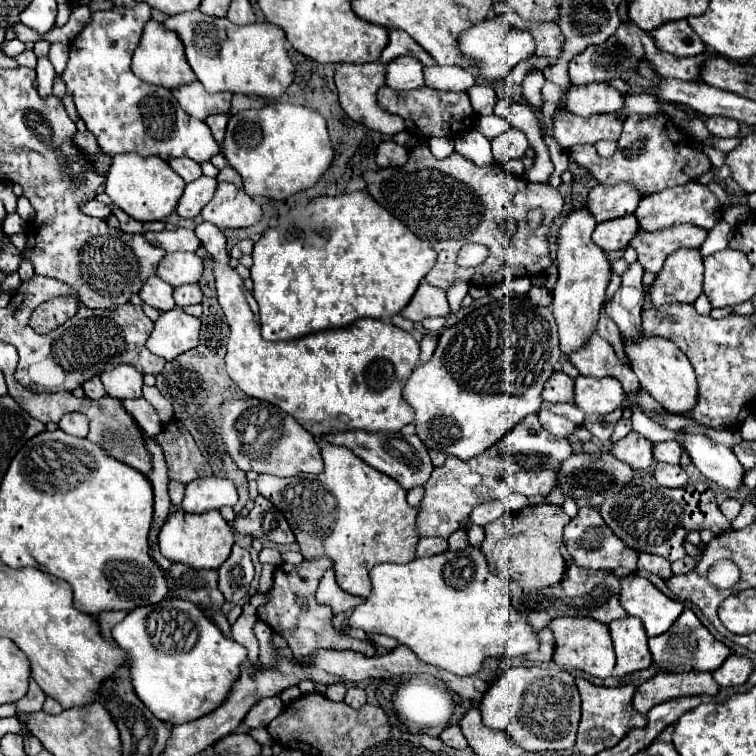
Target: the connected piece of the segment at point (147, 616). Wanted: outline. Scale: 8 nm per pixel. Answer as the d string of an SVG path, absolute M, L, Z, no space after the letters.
M179 598L135 608L111 632L129 656L135 694L159 720L171 724L191 722L213 712L233 688L241 662L247 660L245 646L227 638L193 602Z

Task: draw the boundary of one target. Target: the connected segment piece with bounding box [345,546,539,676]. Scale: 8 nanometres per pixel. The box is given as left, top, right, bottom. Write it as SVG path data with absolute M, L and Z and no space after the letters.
M467 546L461 552L441 552L429 558L415 558L407 564L377 564L369 572L373 590L371 596L353 610L347 618L349 628L365 630L367 634L385 634L399 644L409 646L423 662L441 666L459 676L475 674L483 660L489 656L523 656L539 648L535 630L527 624L525 616L515 612L509 600L509 586L505 580L489 572L485 556L479 548Z

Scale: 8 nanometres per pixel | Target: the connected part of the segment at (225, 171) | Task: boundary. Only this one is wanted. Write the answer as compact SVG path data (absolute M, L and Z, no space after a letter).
M227 164L225 168L219 170L219 174L217 174L217 182L233 182L235 186L241 186L241 176Z

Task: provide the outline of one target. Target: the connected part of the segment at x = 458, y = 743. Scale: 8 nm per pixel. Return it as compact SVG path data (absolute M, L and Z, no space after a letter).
M455 724L455 726L447 726L443 732L441 732L441 736L439 736L447 746L451 746L451 748L457 748L457 750L461 750L461 748L467 748L469 744L467 744L467 740L465 740L465 736L463 736L463 732L461 732L461 728Z

